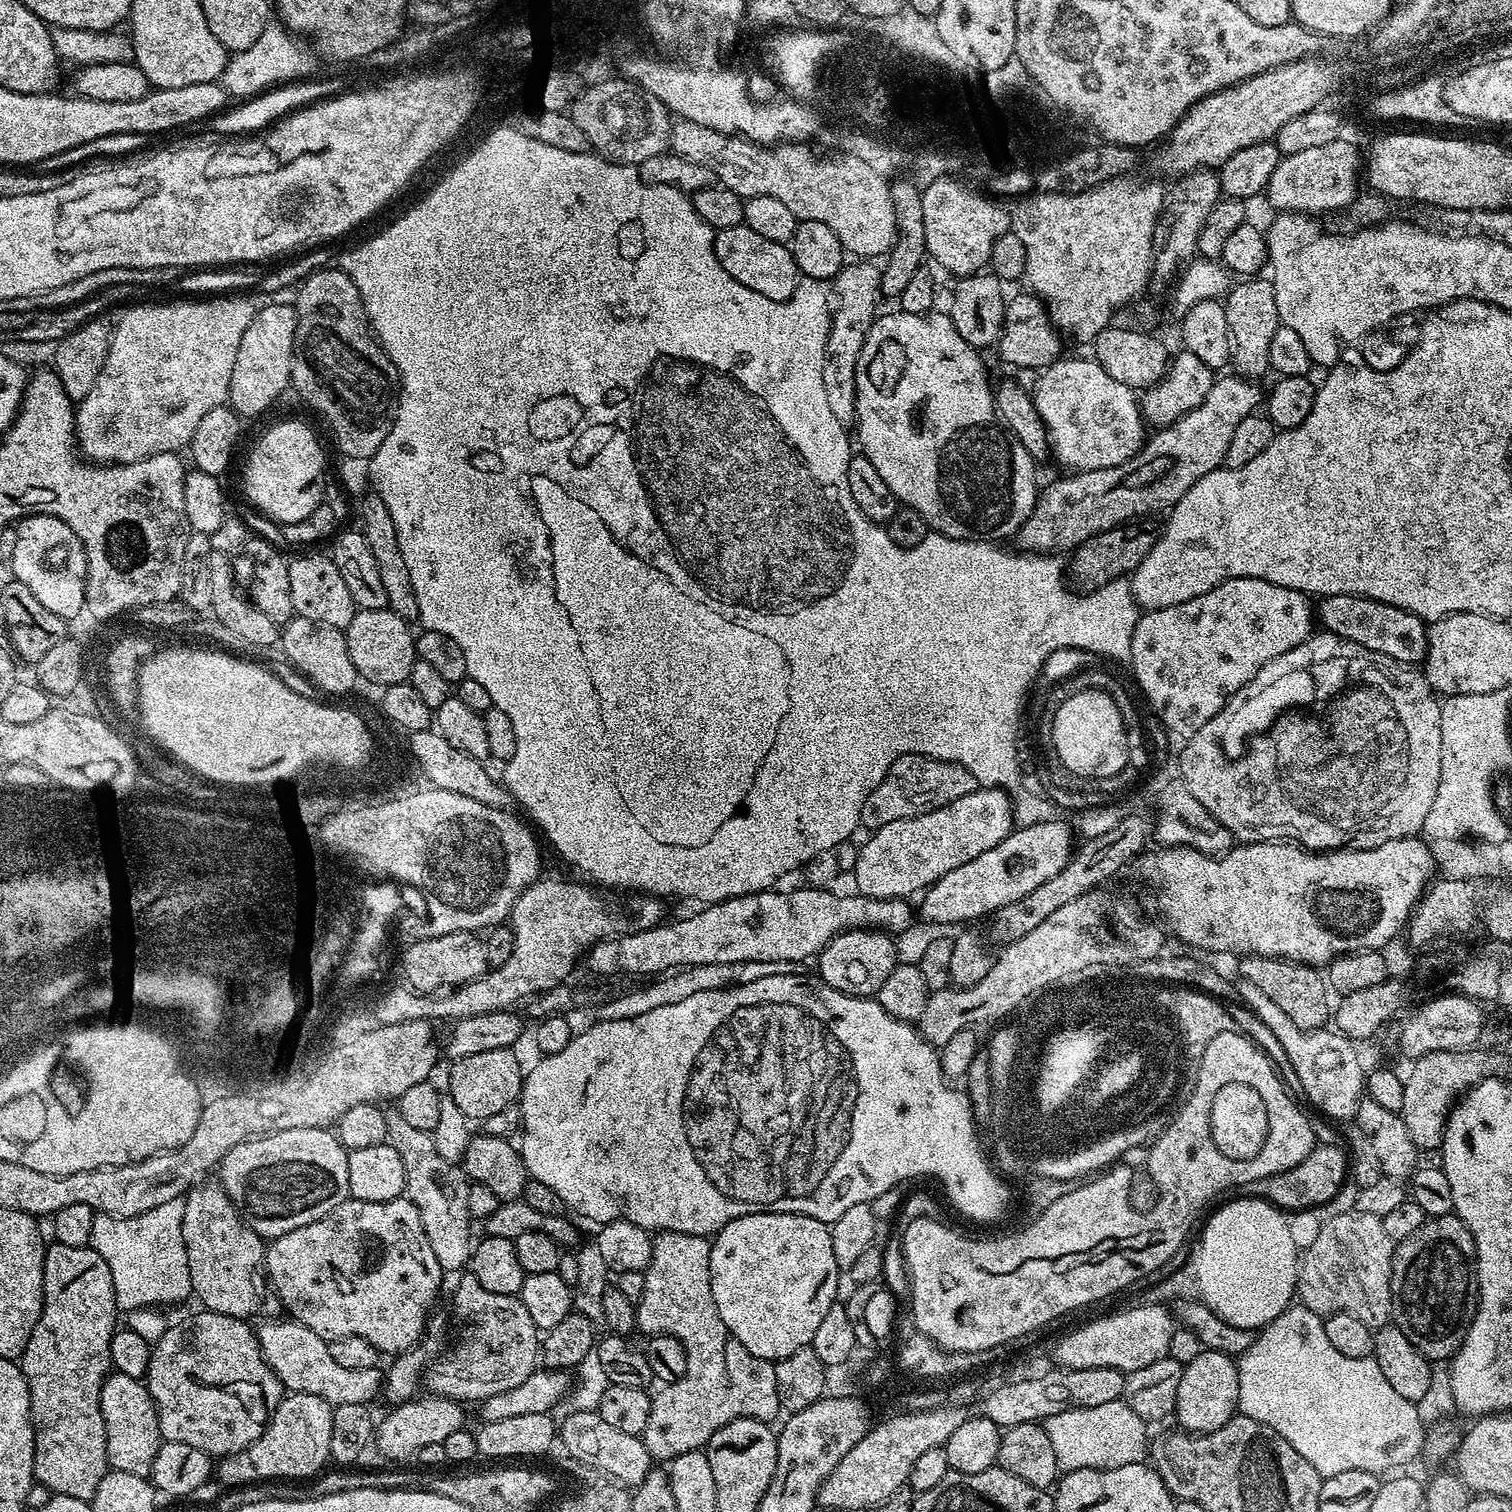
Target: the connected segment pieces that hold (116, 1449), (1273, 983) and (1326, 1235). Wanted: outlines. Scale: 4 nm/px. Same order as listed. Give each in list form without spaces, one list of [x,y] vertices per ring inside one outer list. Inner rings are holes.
[[[113,1371],[104,1379],[102,1394],[102,1422],[106,1422],[106,1454],[109,1469],[126,1474],[151,1477],[154,1458],[158,1454],[162,1437],[158,1426],[158,1414],[148,1385],[126,1374]]]
[[[1248,954],[1241,957],[1238,964],[1238,976],[1254,985],[1265,995],[1268,1000],[1272,1000],[1272,1003],[1276,1004],[1281,1011],[1285,1012],[1288,1018],[1291,1019],[1295,1026],[1304,1030],[1316,1030],[1321,1029],[1330,1018],[1330,1004],[1328,1008],[1328,987],[1323,975],[1315,967],[1306,964],[1299,964],[1296,961],[1283,960],[1280,957],[1270,956],[1257,956],[1255,954]]]
[[[1339,1212],[1321,1223],[1314,1242],[1308,1245],[1307,1258],[1300,1260],[1295,1295],[1322,1317],[1336,1312],[1354,1314],[1370,1329],[1385,1327],[1393,1319],[1392,1253],[1394,1242],[1382,1230],[1380,1217],[1374,1214]]]

